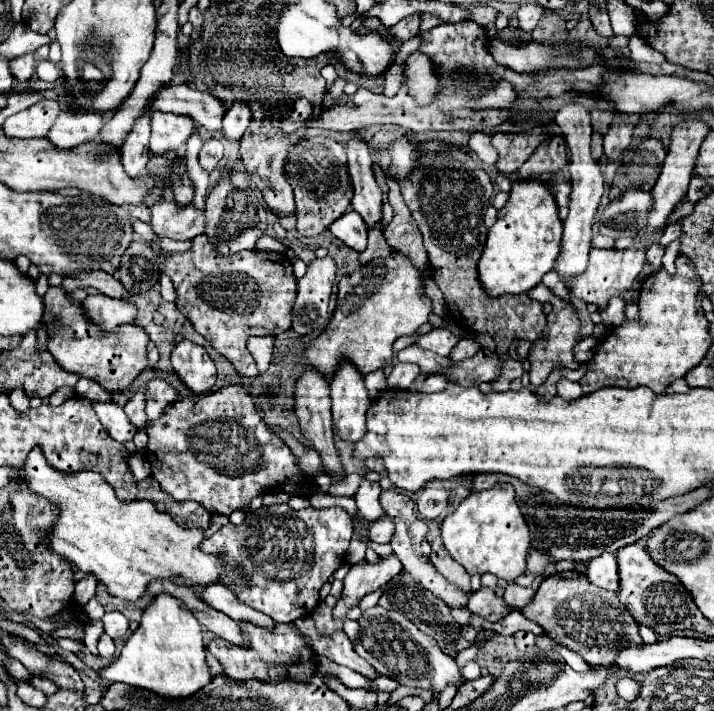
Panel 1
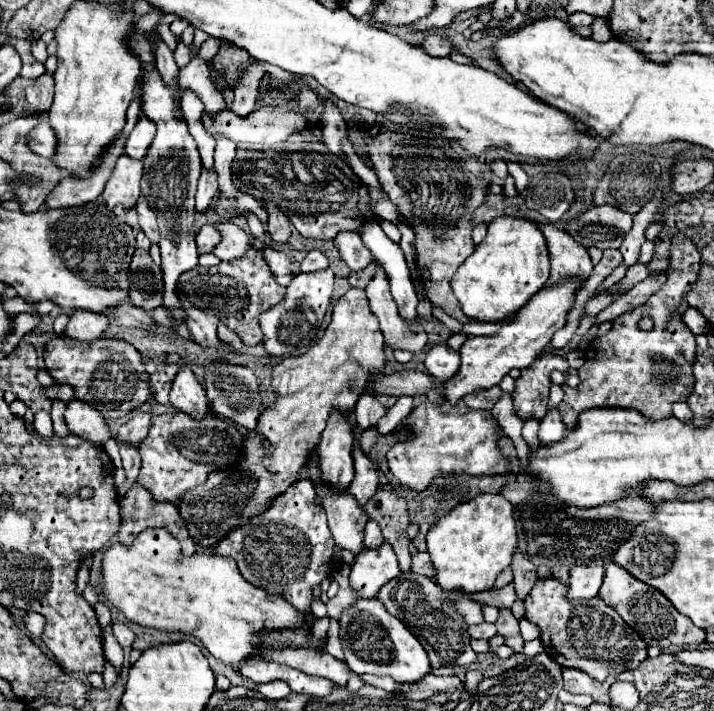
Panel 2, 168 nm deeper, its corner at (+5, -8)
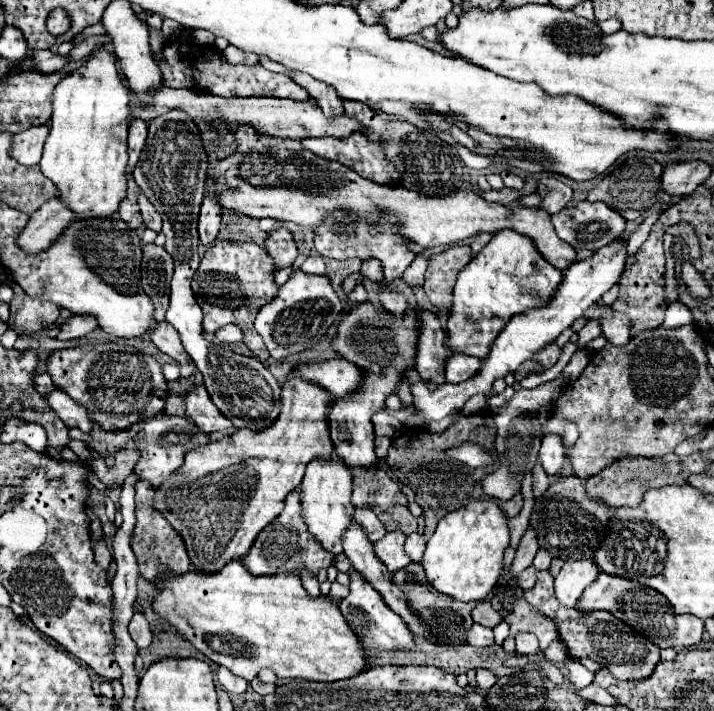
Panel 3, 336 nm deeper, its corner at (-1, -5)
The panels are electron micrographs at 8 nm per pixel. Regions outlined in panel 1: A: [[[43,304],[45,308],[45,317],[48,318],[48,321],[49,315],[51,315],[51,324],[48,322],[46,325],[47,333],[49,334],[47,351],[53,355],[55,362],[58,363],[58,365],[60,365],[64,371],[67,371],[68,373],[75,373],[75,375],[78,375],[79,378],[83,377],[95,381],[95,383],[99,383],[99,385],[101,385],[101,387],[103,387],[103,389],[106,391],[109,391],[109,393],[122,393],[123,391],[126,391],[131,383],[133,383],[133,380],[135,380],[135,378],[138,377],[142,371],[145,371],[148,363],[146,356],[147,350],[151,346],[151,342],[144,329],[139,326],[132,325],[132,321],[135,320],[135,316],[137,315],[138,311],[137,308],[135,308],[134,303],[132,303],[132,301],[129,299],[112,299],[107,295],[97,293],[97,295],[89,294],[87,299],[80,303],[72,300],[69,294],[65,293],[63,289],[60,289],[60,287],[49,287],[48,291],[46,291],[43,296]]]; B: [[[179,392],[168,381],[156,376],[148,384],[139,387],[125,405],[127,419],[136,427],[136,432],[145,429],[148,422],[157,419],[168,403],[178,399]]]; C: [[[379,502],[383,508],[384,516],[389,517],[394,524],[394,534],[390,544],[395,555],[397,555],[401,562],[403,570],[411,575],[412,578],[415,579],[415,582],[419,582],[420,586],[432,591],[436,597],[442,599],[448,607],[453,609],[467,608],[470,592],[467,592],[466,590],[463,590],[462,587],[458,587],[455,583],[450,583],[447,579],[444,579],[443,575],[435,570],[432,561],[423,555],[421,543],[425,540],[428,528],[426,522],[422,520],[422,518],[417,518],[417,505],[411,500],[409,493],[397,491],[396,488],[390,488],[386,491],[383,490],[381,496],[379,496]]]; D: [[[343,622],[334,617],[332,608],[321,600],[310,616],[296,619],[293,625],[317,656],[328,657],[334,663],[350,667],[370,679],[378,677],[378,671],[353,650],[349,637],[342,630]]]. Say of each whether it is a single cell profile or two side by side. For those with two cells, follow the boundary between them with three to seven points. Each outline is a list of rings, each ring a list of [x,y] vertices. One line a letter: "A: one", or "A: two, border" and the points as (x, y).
A: two, border (82, 303), (83, 315), (102, 330), (110, 331), (119, 325), (131, 324)
B: two, border (145, 385), (144, 413), (148, 421)
C: one
D: two, border (310, 616), (319, 631), (331, 633), (339, 629), (341, 630)

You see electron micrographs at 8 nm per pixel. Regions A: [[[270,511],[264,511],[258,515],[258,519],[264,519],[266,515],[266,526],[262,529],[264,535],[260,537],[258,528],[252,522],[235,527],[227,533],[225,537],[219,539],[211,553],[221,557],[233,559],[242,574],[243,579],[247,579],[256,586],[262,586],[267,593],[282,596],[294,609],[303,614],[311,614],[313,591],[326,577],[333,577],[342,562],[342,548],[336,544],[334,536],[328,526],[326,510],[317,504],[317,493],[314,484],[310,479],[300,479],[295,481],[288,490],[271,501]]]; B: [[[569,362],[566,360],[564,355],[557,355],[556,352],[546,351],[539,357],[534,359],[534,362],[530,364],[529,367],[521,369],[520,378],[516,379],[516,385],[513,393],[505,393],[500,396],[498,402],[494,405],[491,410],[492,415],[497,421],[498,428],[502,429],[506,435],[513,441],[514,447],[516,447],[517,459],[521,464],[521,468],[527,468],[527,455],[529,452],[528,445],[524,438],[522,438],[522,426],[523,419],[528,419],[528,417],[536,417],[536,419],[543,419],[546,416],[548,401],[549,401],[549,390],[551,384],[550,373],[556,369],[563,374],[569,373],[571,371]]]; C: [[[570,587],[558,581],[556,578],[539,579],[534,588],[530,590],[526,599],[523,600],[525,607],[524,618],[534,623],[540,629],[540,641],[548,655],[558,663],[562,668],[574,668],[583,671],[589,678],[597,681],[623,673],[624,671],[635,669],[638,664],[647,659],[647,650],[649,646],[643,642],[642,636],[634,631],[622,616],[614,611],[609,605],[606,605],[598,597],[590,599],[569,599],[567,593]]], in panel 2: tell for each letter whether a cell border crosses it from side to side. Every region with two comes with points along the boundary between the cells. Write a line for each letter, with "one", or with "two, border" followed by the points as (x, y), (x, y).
A: one
B: two, border (513, 393), (512, 408), (522, 420)
C: one

